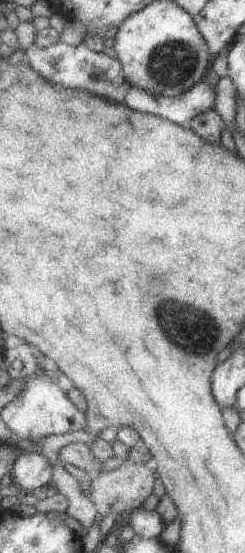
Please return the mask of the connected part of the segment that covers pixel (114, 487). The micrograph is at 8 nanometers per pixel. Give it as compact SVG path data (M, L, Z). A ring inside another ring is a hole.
M125 460L123 465L111 471L99 472L93 476L92 483L87 487L91 493L90 500L95 504L97 513L103 517L111 513L121 513L122 511L135 511L141 509L143 502L155 489L154 472L141 462Z

